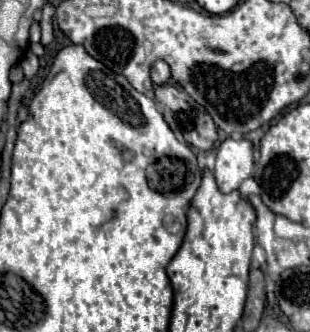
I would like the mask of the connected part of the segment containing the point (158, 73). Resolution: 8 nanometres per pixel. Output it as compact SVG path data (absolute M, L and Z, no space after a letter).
M162 60L156 62L152 66L152 82L154 82L154 86L162 86L168 80L170 80L170 68L168 68L168 64L162 62Z

